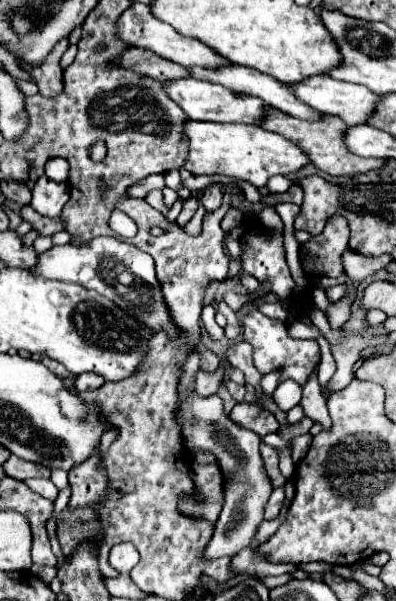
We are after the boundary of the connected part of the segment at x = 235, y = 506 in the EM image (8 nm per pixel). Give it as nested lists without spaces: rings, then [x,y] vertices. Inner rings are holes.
[[[192,348],[186,354],[186,360],[182,364],[182,374],[178,380],[178,412],[176,422],[182,434],[182,442],[188,450],[204,450],[216,456],[220,468],[226,472],[226,484],[224,494],[226,502],[220,512],[220,518],[214,528],[214,536],[206,544],[204,560],[216,560],[216,558],[232,558],[240,550],[248,548],[258,534],[258,526],[264,520],[264,506],[270,498],[272,484],[270,476],[264,468],[264,460],[260,454],[260,442],[262,438],[238,424],[234,424],[226,412],[224,402],[220,396],[212,394],[210,398],[200,398],[200,394],[194,392],[194,378],[200,370],[200,352],[198,348]]]

